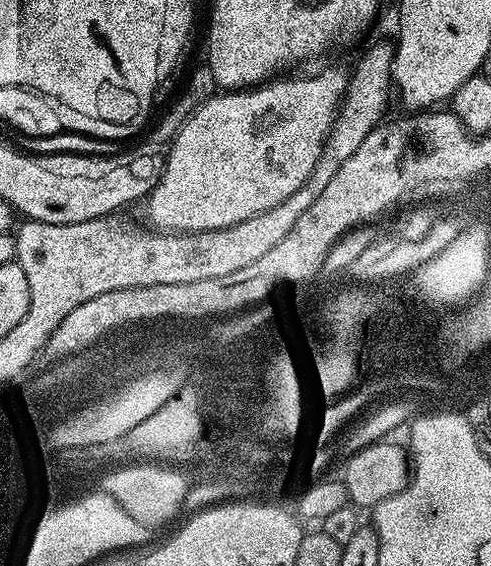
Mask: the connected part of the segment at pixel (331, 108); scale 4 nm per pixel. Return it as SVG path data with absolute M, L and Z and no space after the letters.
M325 68L318 76L291 81L282 96L277 93L281 88L279 81L274 78L255 88L218 91L190 114L168 145L161 179L147 197L148 223L154 229L163 232L214 232L230 228L279 206L307 182L319 162L325 137L337 118L337 109L341 107L349 77L341 68Z

